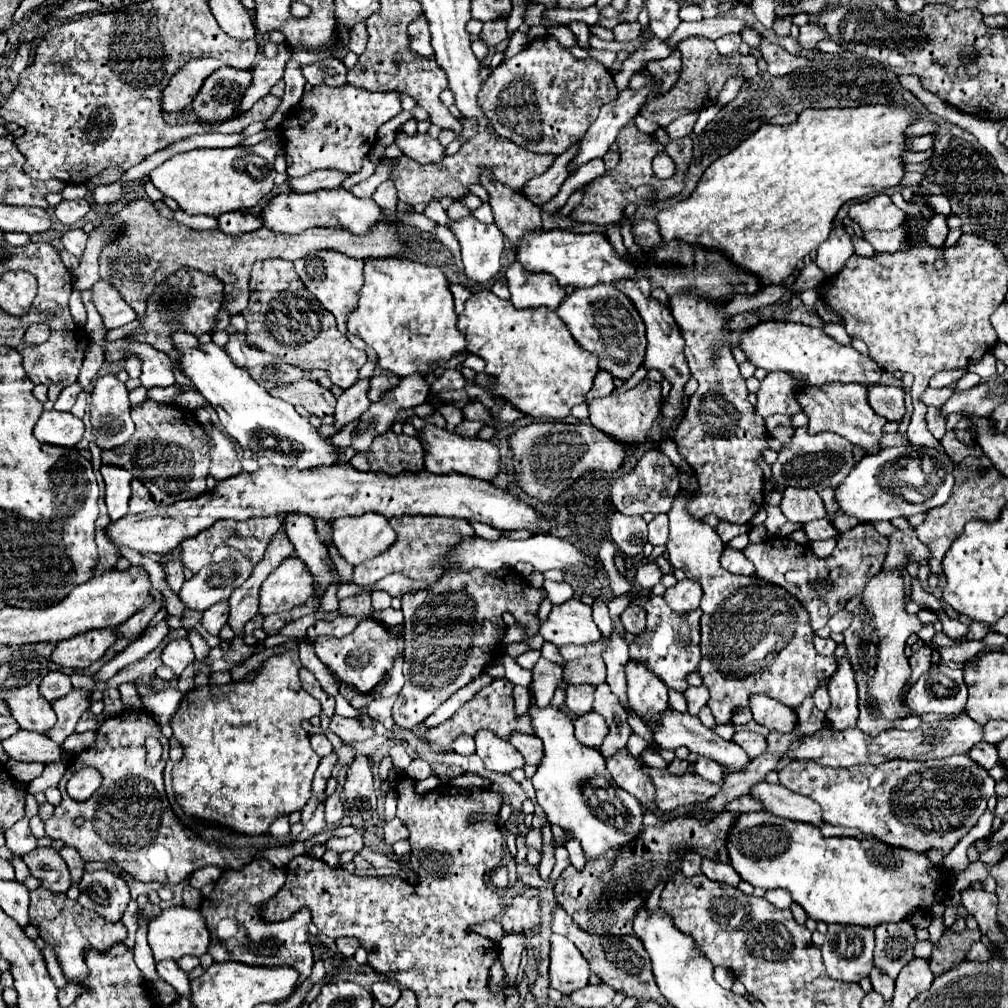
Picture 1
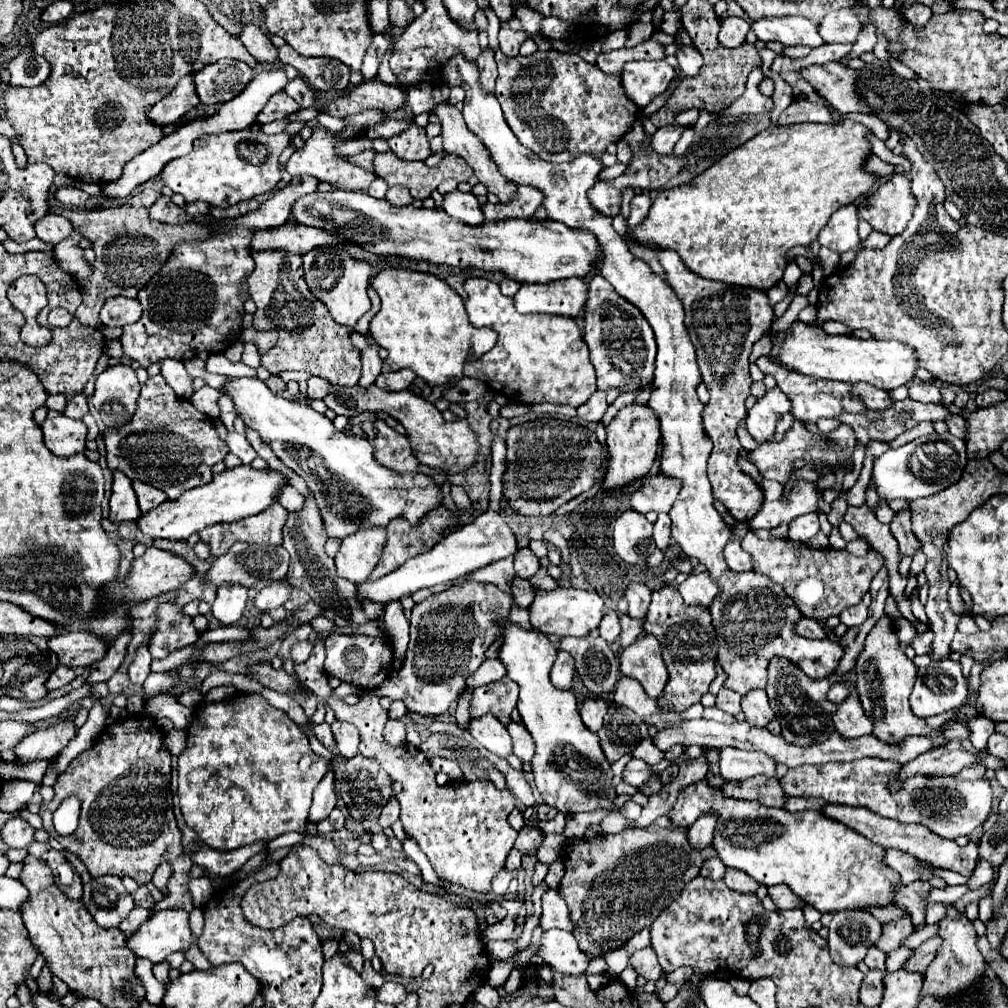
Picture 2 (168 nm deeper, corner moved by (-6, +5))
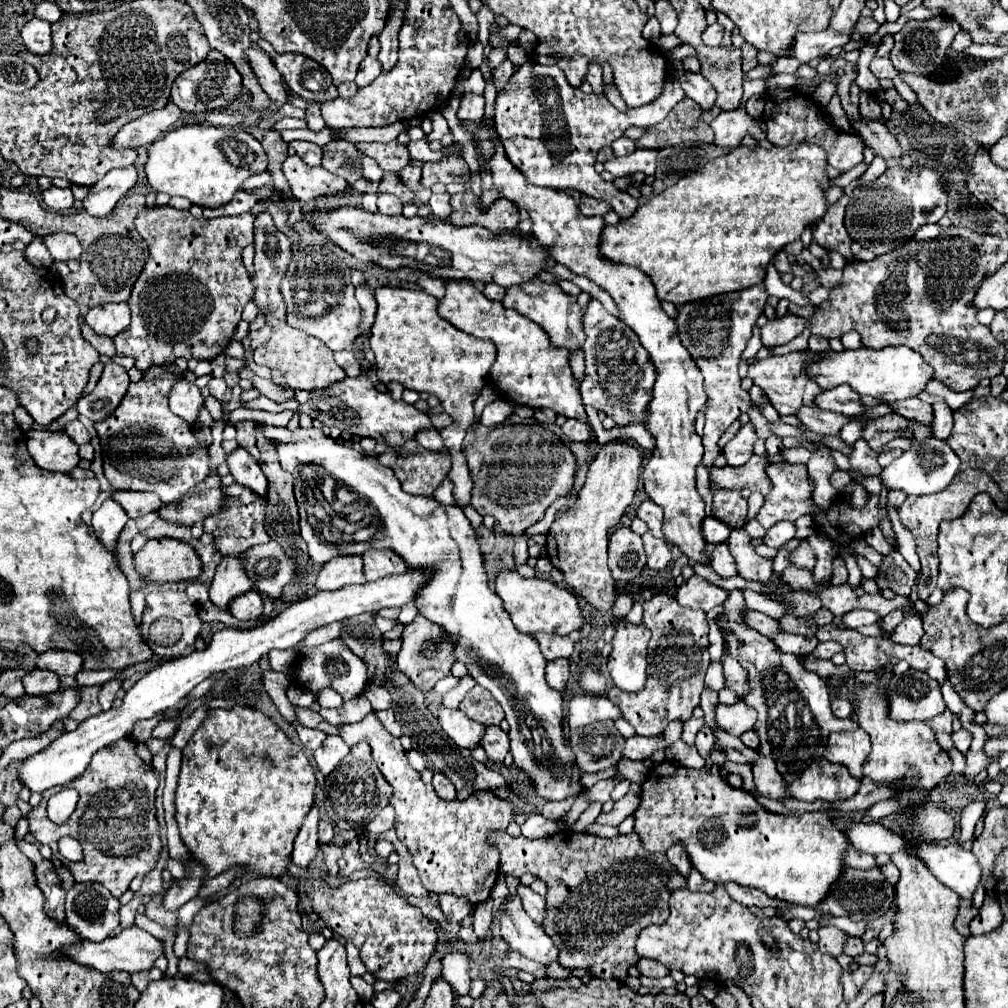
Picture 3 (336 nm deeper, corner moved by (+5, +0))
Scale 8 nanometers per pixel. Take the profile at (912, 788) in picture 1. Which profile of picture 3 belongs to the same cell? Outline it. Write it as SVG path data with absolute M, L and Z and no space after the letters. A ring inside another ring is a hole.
M818 758L808 768L804 768L800 780L788 784L788 792L792 798L814 802L814 800L846 800L854 796L860 780L852 778L848 768L842 764L832 764L824 758Z

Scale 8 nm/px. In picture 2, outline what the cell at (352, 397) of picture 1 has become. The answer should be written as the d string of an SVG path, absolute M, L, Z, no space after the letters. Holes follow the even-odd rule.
M369 339L371 347L361 351L361 361L363 361L363 369L361 369L361 379L359 379L359 387L371 387L375 383L375 379L381 373L381 359L377 355L379 345L375 345L373 339Z

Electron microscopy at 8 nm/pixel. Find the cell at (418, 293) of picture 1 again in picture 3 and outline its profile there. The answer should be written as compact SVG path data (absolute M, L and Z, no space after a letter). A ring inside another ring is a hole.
M378 288L374 294L376 294L376 300L378 300L378 312L376 312L376 320L374 320L374 326L372 326L370 348L376 356L376 376L378 376L378 380L384 382L384 384L400 382L408 390L438 396L444 410L454 418L454 426L448 426L448 428L440 430L444 446L450 448L452 460L456 460L458 456L464 456L464 454L460 454L460 450L463 447L466 430L472 424L472 406L474 406L480 390L488 382L486 380L488 372L490 372L490 368L496 360L496 346L490 340L480 340L480 338L468 336L468 334L452 328L452 324L448 324L438 314L438 310L436 310L438 300L434 296L428 296L422 290Z

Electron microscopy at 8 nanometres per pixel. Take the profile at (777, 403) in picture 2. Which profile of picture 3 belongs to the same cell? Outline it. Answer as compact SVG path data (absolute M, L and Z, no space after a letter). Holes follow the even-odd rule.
M746 424L740 428L740 432L734 436L734 440L730 440L722 454L726 456L726 464L728 466L740 466L740 464L746 464L746 460L752 456L752 444L756 440L756 432L752 428L752 424Z

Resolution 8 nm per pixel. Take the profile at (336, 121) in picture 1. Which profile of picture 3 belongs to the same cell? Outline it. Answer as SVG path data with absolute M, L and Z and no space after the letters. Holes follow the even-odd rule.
M288 156L282 170L290 182L294 198L298 200L314 200L320 196L332 196L348 188L346 180L342 180L340 176L328 172L322 166L308 166L298 156Z

